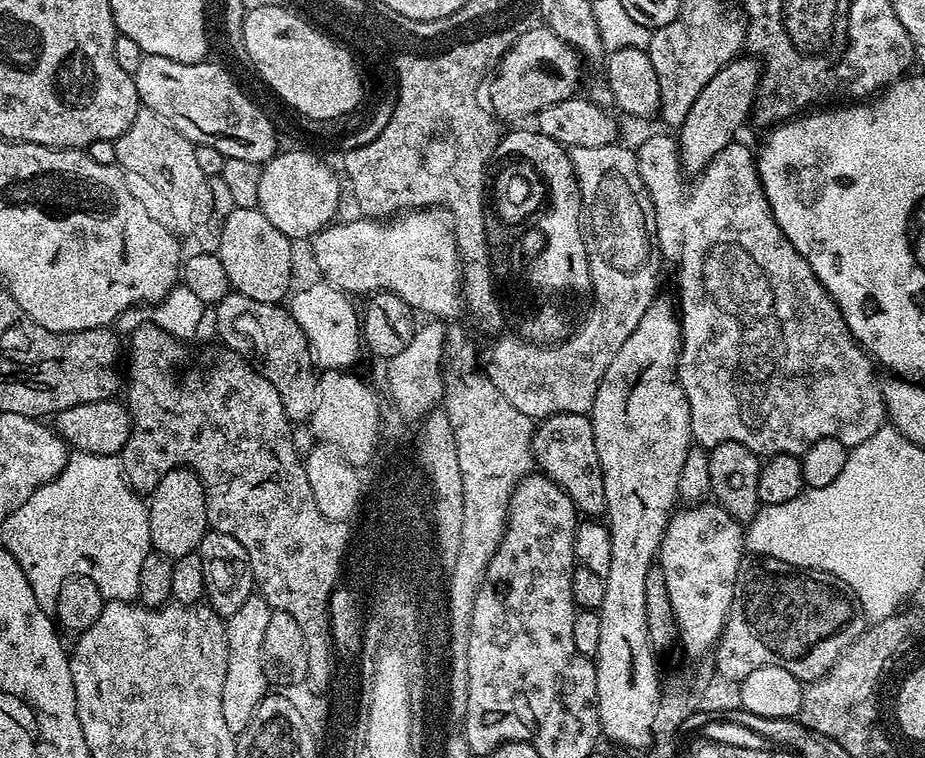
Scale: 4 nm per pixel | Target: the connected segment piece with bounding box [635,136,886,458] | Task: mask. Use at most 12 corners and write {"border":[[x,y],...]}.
{"border":[[635,149],[676,248],[692,438],[760,458],[885,427],[881,381],[782,234],[756,156],[687,188]]}

